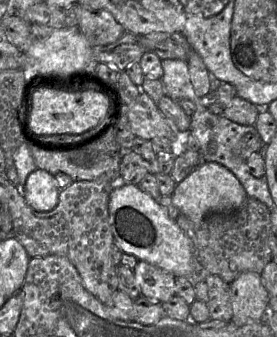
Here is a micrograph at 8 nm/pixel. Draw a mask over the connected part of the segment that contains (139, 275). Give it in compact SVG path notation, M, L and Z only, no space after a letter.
M139 261L134 274L142 296L160 303L167 303L176 295L176 277L152 264Z

